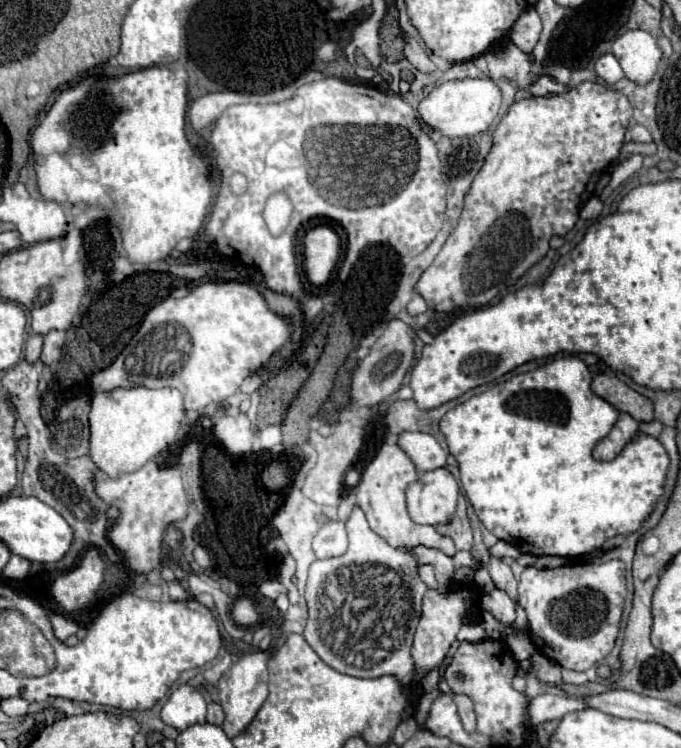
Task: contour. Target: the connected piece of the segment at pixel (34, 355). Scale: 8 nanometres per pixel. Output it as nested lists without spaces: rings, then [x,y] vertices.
[[[30,335],[28,341],[26,341],[26,349],[24,349],[26,359],[28,361],[38,361],[40,353],[42,353],[42,337],[40,335]]]

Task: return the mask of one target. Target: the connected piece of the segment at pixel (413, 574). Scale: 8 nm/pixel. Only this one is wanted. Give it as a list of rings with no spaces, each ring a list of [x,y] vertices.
[[[354,507],[348,521],[348,551],[340,557],[314,561],[306,583],[308,621],[304,639],[318,653],[318,657],[332,669],[360,677],[376,679],[384,675],[396,677],[398,683],[414,683],[416,667],[410,655],[416,625],[420,621],[420,603],[428,587],[418,575],[418,565],[436,567],[438,591],[446,593],[452,585],[456,567],[484,567],[470,551],[458,551],[454,557],[428,547],[414,547],[412,551],[390,547],[376,535],[360,507]]]

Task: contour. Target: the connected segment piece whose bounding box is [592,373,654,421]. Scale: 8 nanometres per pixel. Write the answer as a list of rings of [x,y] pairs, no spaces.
[[[598,373],[592,381],[592,389],[598,397],[606,399],[618,411],[630,413],[636,421],[652,421],[654,419],[652,401],[648,397],[636,393],[634,389],[630,389],[616,375]]]

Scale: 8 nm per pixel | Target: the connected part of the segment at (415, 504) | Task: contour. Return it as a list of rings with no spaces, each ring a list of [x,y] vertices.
[[[446,467],[426,471],[406,489],[408,515],[420,525],[436,527],[450,523],[456,511],[458,495],[460,487]]]

